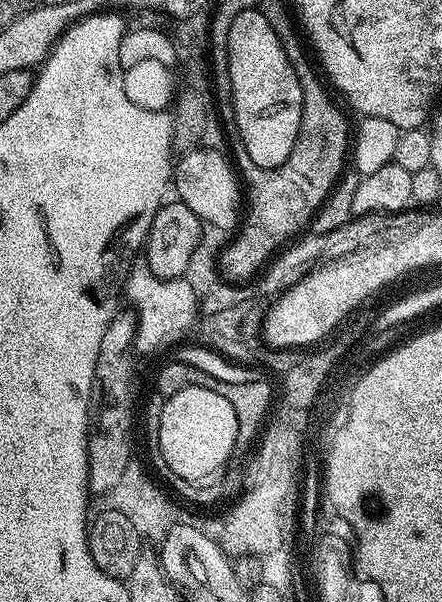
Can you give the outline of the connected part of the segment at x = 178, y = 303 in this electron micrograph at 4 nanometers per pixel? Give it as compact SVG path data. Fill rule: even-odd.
M135 262L131 265L125 281L125 300L135 313L135 346L136 353L144 352L151 356L162 348L171 348L182 328L194 325L195 308L197 312L197 292L190 284L190 279L162 280L151 273L146 262Z

